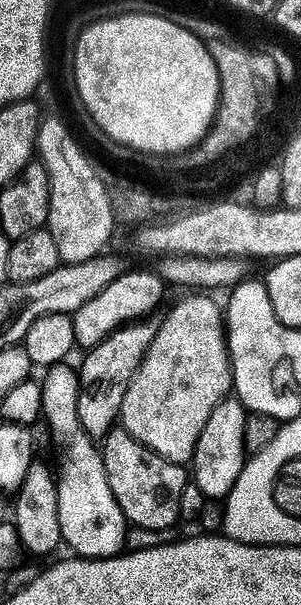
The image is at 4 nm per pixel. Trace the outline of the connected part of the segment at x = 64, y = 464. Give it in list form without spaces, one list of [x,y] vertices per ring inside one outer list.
[[[60,365],[52,367],[46,372],[45,377],[42,376],[43,385],[43,419],[51,425],[51,435],[55,438],[55,447],[59,450],[59,471],[57,467],[57,482],[59,484],[59,508],[61,509],[61,533],[63,534],[63,542],[69,548],[72,547],[74,554],[80,559],[114,559],[116,555],[124,554],[125,548],[128,546],[128,530],[129,524],[125,513],[121,513],[121,505],[117,505],[117,497],[113,497],[113,489],[109,489],[109,477],[105,469],[105,461],[100,444],[92,439],[91,434],[81,425],[81,413],[77,413],[77,405],[79,404],[79,372],[71,365]]]

